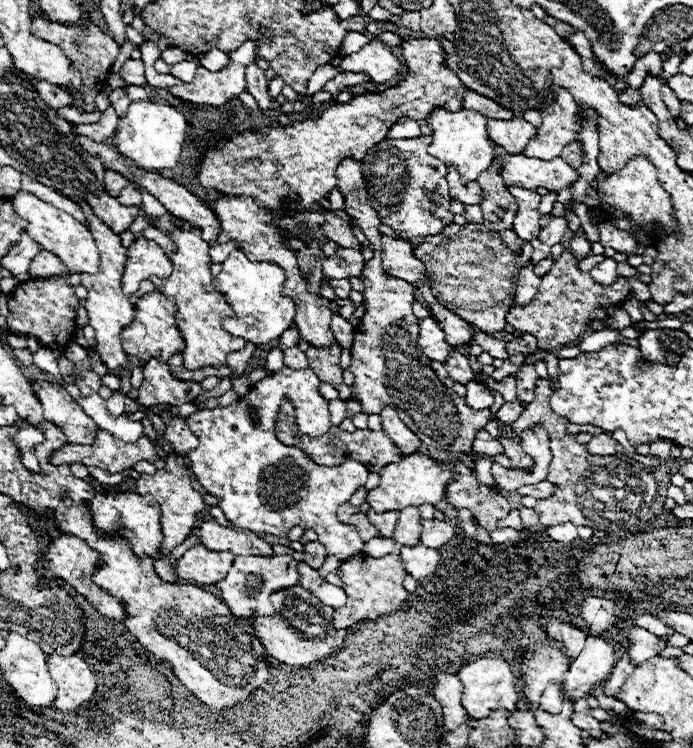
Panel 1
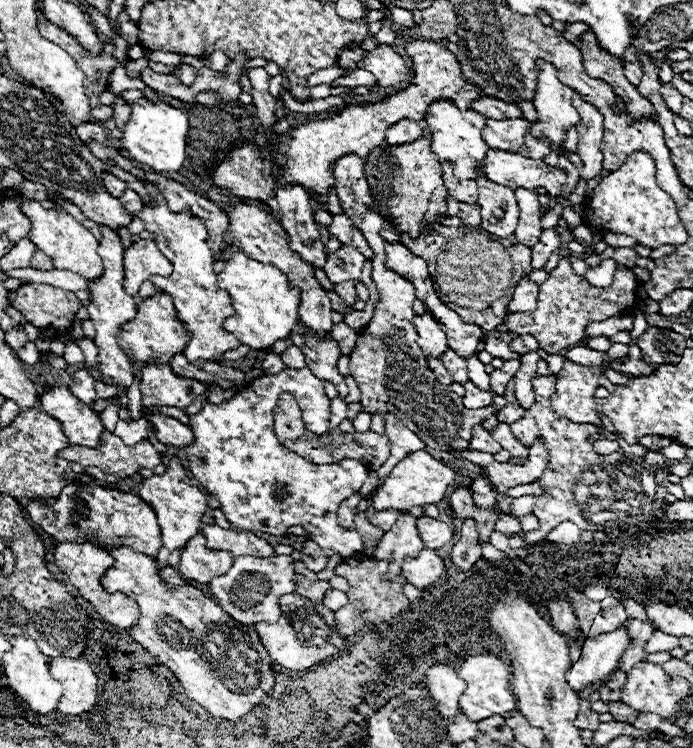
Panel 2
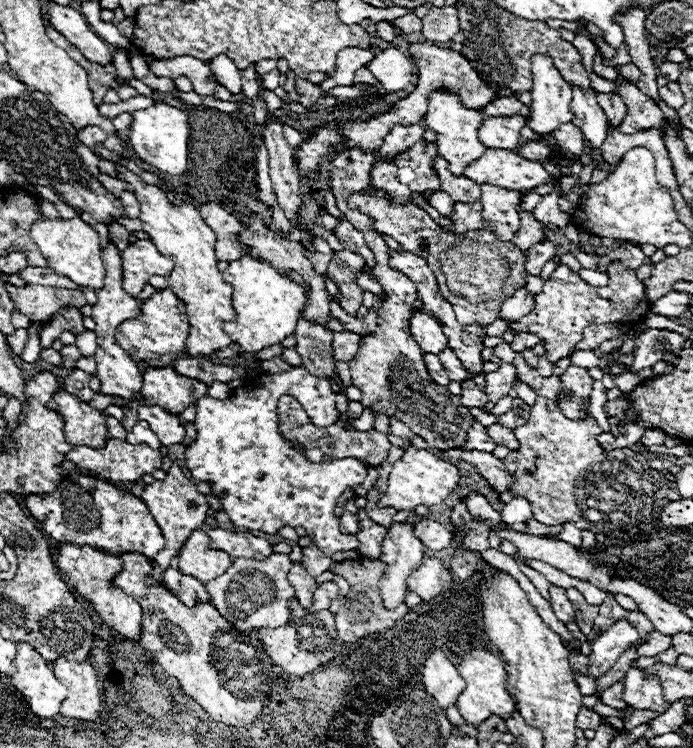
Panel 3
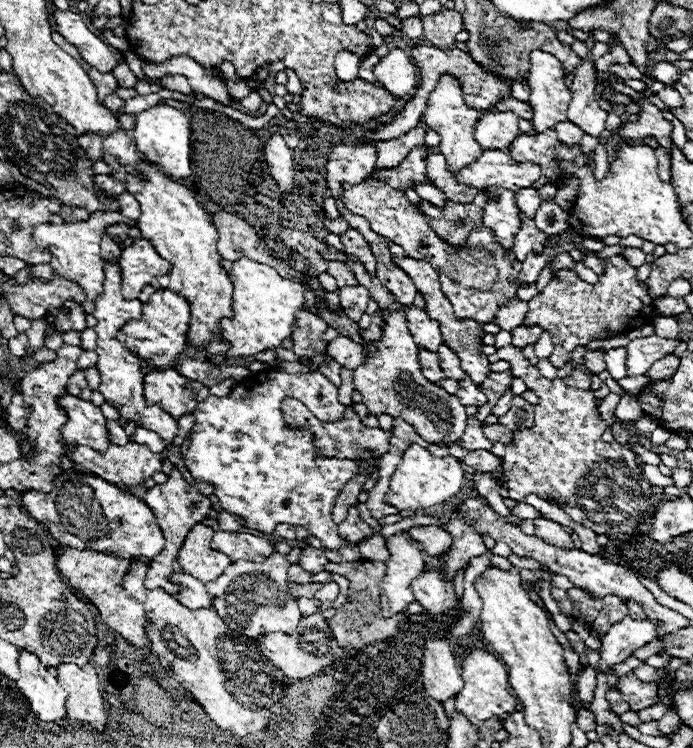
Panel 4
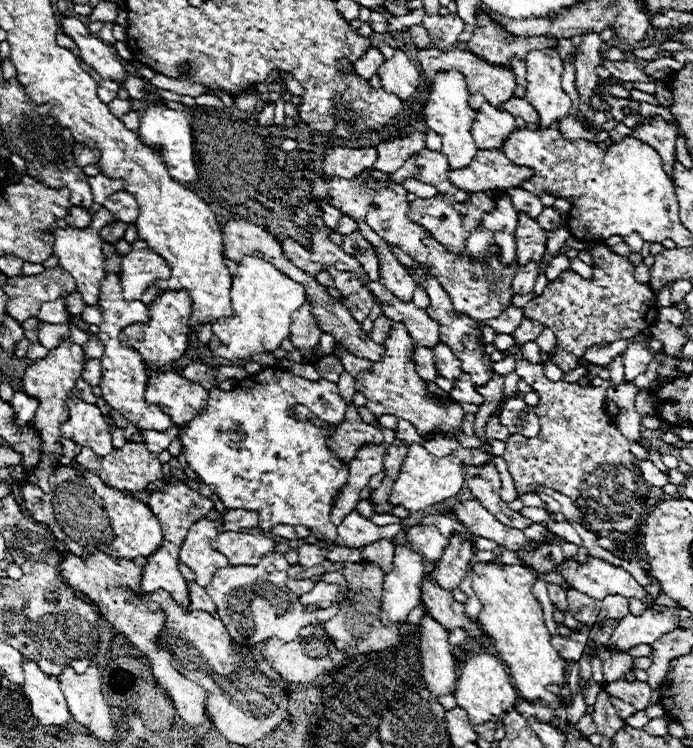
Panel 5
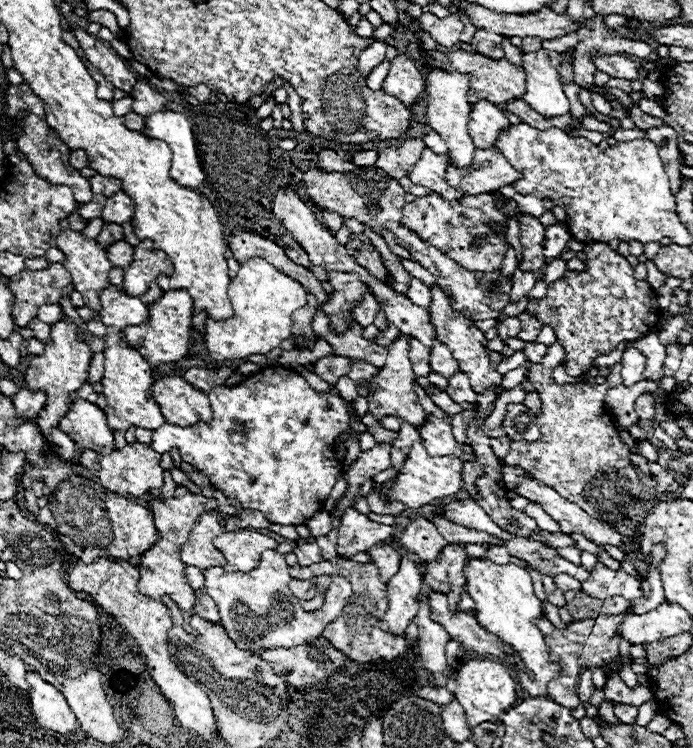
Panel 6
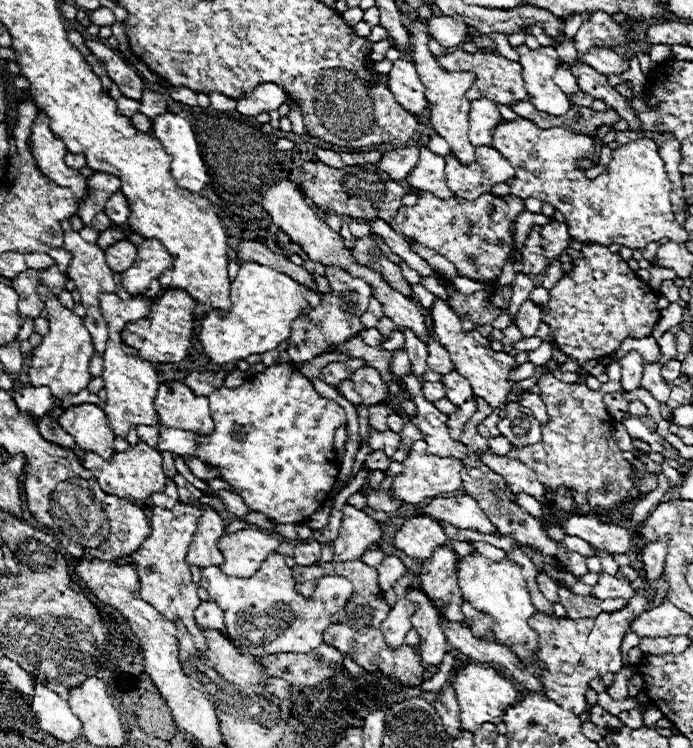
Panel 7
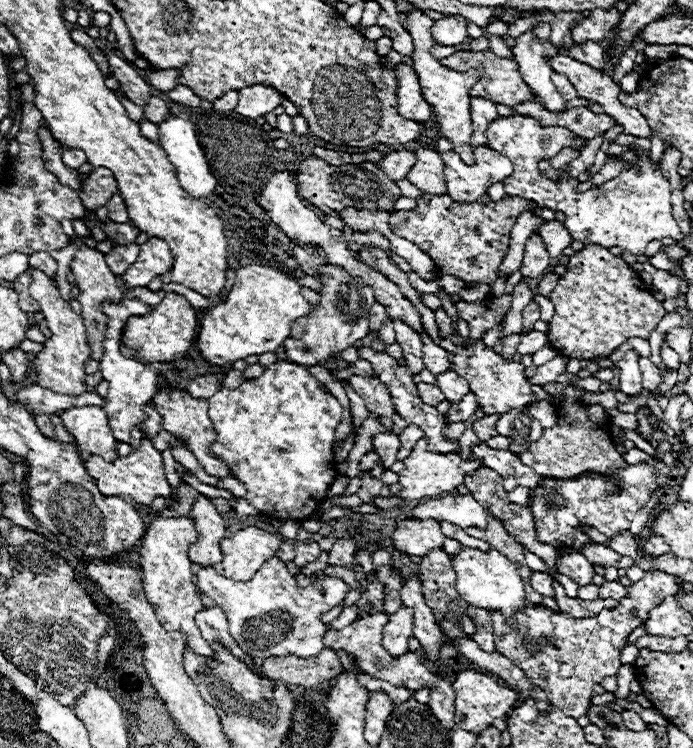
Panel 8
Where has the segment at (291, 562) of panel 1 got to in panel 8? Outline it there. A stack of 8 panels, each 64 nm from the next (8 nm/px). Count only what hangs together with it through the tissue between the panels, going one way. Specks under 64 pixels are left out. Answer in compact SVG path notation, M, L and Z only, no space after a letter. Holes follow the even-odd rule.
M272 556L262 564L262 568L252 576L248 582L236 582L228 580L226 576L220 576L212 566L202 568L198 574L198 586L214 600L216 606L220 606L228 618L230 634L236 640L236 644L254 658L268 658L268 656L316 656L324 648L322 636L328 630L328 624L322 622L322 614L332 610L334 606L342 604L346 594L350 592L350 586L340 578L322 578L312 584L312 588L300 588L294 580L294 576L288 572L286 564ZM262 616L282 616L284 622L258 622L258 628L244 628L250 626L256 618Z

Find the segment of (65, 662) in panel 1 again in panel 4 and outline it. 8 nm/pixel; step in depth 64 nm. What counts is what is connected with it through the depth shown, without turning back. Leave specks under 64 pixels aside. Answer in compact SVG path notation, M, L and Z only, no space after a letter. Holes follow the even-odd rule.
M60 664L58 680L66 688L66 716L78 722L88 722L98 732L106 728L106 712L104 698L100 694L100 680L96 668L86 664L84 668L76 664Z

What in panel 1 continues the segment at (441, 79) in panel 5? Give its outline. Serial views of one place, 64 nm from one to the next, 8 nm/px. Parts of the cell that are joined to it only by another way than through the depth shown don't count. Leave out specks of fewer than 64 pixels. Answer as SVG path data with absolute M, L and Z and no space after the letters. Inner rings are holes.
M440 108L428 116L428 126L434 132L432 144L428 150L432 152L432 156L442 160L446 166L454 166L464 182L476 180L480 176L480 172L484 172L492 164L494 144L488 140L486 118L480 112L472 112L472 110L448 112L448 110Z

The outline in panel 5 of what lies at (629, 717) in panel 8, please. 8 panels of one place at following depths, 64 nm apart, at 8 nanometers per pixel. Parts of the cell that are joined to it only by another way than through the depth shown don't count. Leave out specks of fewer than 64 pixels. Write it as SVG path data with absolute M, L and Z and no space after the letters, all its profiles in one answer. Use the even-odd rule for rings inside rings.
M608 696L608 700L612 702L612 706L616 708L616 714L618 714L620 718L628 718L628 716L632 716L632 714L636 712L630 704L626 704L624 700L618 700L616 696Z

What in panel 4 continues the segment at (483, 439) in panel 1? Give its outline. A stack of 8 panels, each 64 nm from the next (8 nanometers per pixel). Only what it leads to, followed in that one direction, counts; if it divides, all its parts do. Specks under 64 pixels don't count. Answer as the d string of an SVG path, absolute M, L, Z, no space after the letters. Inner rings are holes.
M476 416L468 418L468 428L466 434L460 440L462 448L484 448L484 450L492 450L492 442L484 436L482 432L482 424L478 422Z

